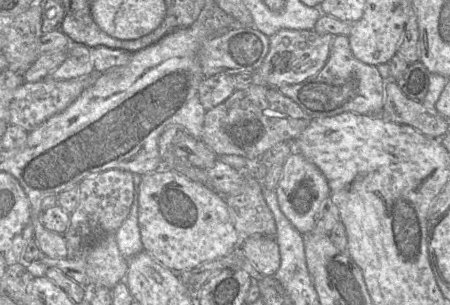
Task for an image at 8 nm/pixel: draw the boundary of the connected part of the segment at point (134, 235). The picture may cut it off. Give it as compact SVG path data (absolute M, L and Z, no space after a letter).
M134 175L134 199L128 217L115 232L115 240L121 255L130 259L144 251L138 223L139 184L143 175Z

